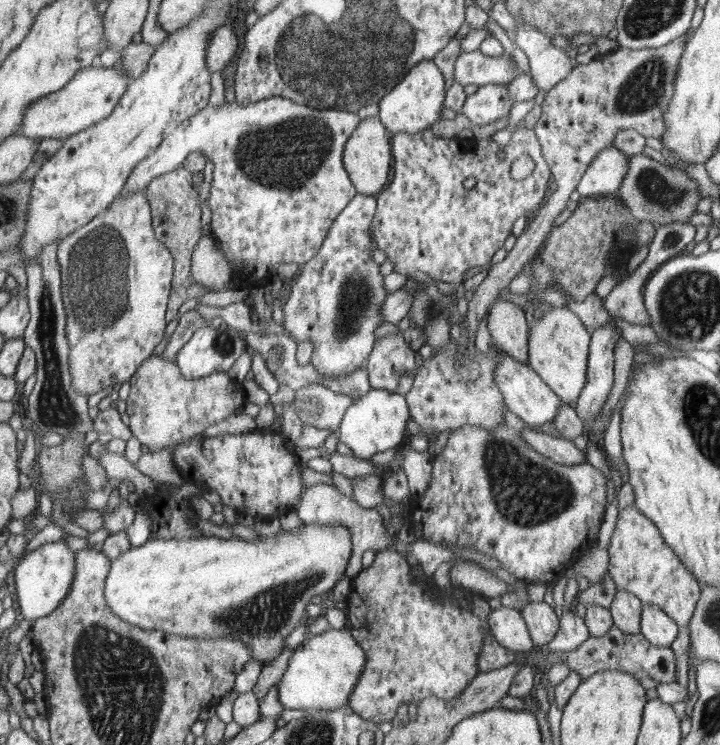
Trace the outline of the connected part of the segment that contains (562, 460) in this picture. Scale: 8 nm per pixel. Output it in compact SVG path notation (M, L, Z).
M532 428L524 429L518 434L521 434L521 440L525 441L525 444L558 464L575 465L587 462L586 454L570 440L555 438L541 431L533 431Z

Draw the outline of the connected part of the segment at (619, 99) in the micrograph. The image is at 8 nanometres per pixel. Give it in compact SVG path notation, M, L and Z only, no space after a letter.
M688 28L676 40L654 48L630 50L619 46L606 53L603 60L594 58L587 65L577 65L564 80L546 93L541 104L542 114L533 129L541 141L541 151L552 167L556 192L547 196L544 204L527 222L524 232L518 236L516 245L507 252L502 262L488 269L487 276L476 288L469 302L466 335L461 336L462 340L458 343L461 351L458 353L468 353L468 339L476 338L479 324L486 311L498 300L500 290L509 288L511 280L539 254L552 232L554 219L570 201L569 195L577 190L593 160L613 146L617 132L634 129L646 138L664 137L667 126L664 111L673 100L682 54L690 36L692 32Z

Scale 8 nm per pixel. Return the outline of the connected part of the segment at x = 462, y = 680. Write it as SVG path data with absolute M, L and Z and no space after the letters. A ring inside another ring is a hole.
M386 549L375 554L372 565L366 569L362 569L355 577L351 579L349 596L347 597L348 617L345 629L352 633L357 640L357 644L366 652L366 664L364 673L360 677L360 683L354 689L353 696L350 697L347 706L353 709L360 717L375 723L391 722L400 711L402 705L408 707L410 704L420 705L423 701L433 696L440 696L442 700L452 700L461 694L466 687L478 676L478 654L483 650L482 640L484 636L492 633L489 625L490 604L478 596L472 594L472 590L460 586L452 586L452 591L446 591L440 588L440 593L436 593L439 587L436 584L428 583L426 577L424 579L414 579L409 576L410 565L406 562L406 555L400 554L394 549Z

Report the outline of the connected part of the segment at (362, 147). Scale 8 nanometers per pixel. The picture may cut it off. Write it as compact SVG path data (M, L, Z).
M377 116L367 117L362 120L357 130L353 132L352 138L346 143L344 150L344 164L356 190L357 194L365 196L377 196L382 192L384 184L388 182L388 172L392 164L393 156L390 156L390 136L380 124Z

